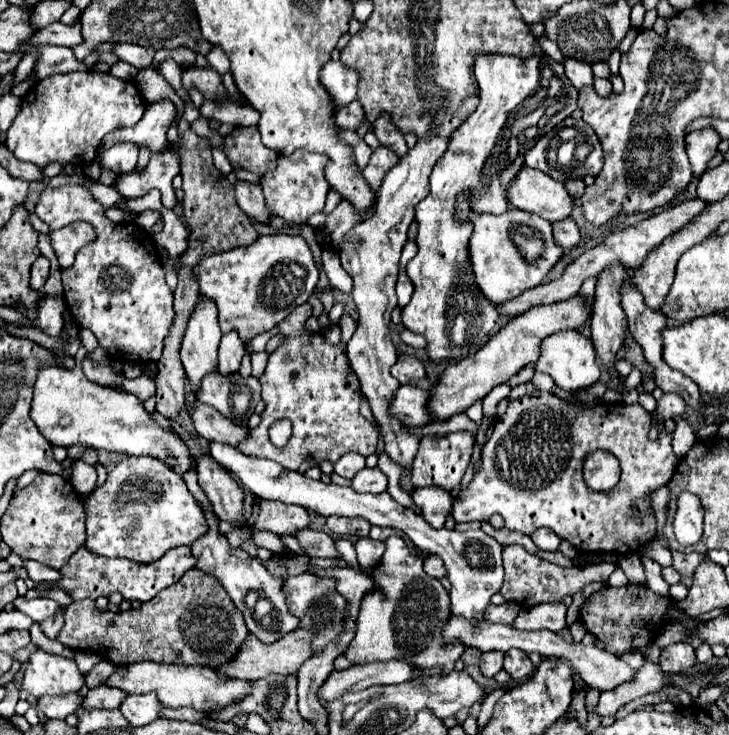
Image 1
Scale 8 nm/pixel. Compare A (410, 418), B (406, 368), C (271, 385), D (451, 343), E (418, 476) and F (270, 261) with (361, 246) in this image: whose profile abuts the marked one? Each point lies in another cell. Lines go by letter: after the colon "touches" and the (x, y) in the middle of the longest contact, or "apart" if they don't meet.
A: touches (388, 410)
B: touches (392, 374)
C: touches (354, 373)
D: touches (429, 179)
E: touches (411, 464)
F: apart

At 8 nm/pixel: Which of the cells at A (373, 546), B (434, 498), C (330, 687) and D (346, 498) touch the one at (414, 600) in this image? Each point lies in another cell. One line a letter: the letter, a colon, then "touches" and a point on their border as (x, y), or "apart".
A: touches (379, 559)
B: apart
C: touches (389, 660)
D: touches (449, 604)

